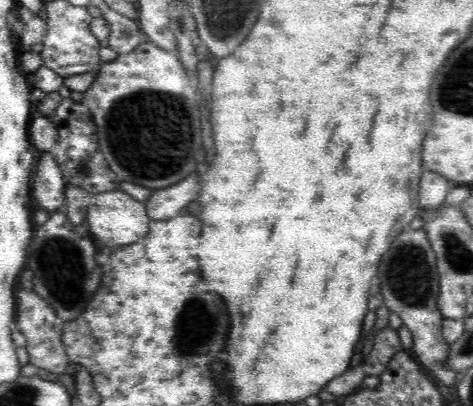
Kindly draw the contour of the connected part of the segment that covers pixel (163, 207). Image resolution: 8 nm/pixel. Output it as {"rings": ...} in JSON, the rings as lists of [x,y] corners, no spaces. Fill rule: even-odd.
{"rings":[[[197,174],[187,176],[183,182],[177,182],[165,190],[153,190],[147,201],[147,212],[151,220],[167,220],[181,212],[183,206],[197,200],[201,192],[201,182]]]}

